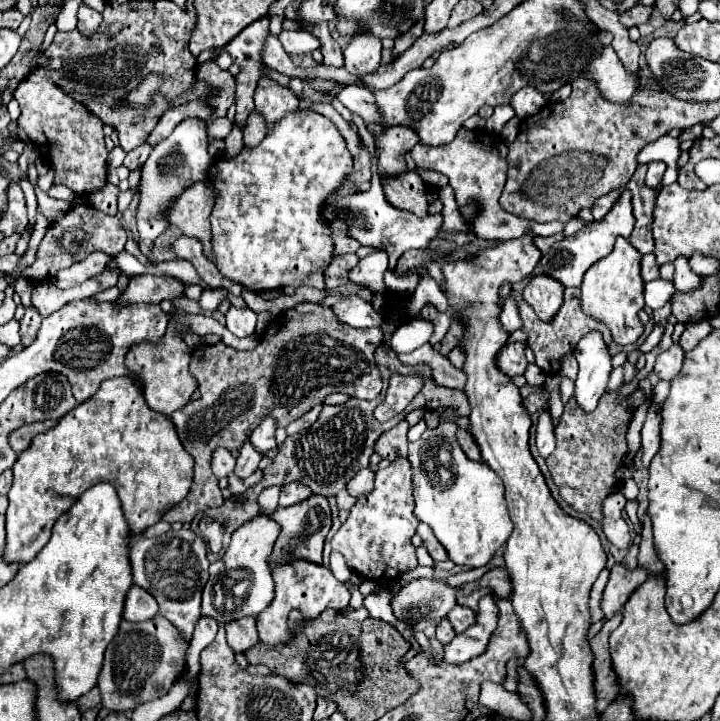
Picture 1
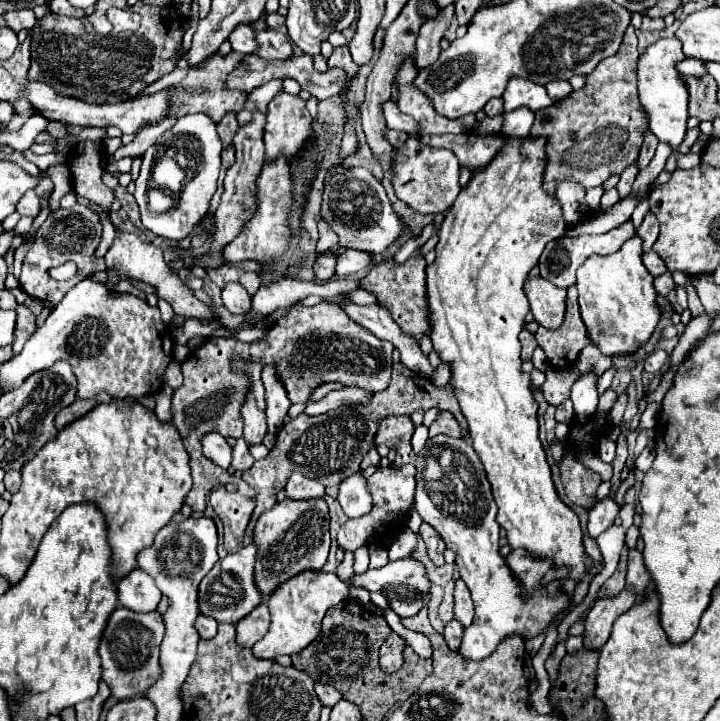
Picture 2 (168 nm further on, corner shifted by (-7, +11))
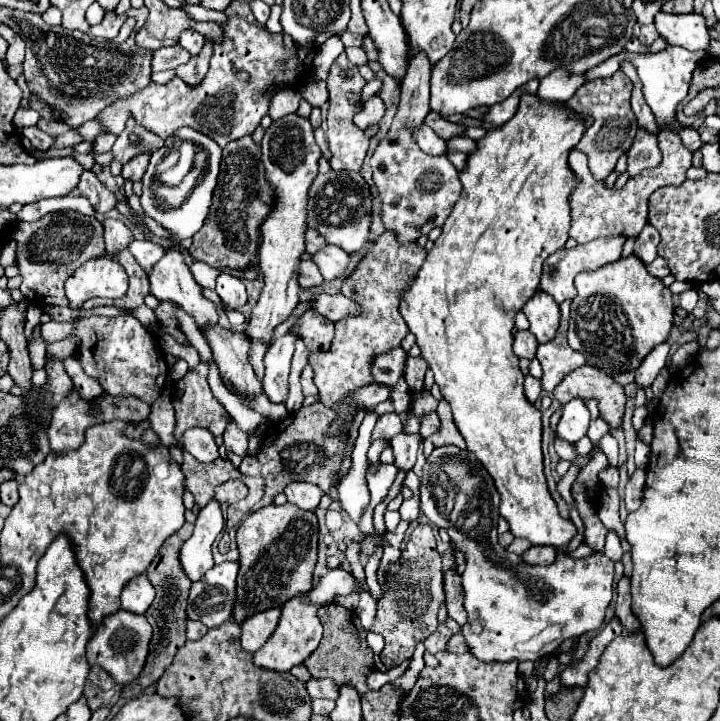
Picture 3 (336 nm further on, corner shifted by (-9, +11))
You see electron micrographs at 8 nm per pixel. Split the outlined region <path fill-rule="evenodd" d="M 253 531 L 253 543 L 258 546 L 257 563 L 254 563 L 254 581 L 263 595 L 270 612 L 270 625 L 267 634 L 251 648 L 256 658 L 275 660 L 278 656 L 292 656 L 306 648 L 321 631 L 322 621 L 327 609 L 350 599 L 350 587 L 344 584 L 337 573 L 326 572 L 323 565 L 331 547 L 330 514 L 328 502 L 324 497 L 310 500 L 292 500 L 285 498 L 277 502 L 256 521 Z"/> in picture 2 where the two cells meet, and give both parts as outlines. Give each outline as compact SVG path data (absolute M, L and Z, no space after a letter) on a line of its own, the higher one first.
M324 497L276 501L272 508L261 513L256 523L253 543L258 546L258 555L254 563L254 581L263 595L262 603L289 578L300 572L323 569L331 547L329 506Z
M321 569L300 572L300 575L289 578L279 584L266 600L270 625L267 634L251 648L252 653L256 658L269 660L284 654L296 654L318 636L327 609L347 599L350 599L350 587L337 577L337 573Z

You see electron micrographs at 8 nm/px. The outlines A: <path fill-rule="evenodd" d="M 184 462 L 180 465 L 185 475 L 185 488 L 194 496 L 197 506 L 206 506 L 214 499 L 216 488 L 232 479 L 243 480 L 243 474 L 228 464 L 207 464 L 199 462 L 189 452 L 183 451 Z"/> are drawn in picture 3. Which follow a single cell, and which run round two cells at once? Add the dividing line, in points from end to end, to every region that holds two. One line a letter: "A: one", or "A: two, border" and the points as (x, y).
A: one

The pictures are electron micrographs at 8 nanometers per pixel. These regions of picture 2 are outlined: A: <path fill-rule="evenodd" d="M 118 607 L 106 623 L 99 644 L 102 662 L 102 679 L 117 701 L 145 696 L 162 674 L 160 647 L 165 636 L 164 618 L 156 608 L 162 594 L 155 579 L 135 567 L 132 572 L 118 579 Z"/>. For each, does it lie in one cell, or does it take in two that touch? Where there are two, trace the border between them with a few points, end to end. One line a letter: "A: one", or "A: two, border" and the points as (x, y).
A: two, border (118, 605), (123, 605), (137, 612), (155, 610)

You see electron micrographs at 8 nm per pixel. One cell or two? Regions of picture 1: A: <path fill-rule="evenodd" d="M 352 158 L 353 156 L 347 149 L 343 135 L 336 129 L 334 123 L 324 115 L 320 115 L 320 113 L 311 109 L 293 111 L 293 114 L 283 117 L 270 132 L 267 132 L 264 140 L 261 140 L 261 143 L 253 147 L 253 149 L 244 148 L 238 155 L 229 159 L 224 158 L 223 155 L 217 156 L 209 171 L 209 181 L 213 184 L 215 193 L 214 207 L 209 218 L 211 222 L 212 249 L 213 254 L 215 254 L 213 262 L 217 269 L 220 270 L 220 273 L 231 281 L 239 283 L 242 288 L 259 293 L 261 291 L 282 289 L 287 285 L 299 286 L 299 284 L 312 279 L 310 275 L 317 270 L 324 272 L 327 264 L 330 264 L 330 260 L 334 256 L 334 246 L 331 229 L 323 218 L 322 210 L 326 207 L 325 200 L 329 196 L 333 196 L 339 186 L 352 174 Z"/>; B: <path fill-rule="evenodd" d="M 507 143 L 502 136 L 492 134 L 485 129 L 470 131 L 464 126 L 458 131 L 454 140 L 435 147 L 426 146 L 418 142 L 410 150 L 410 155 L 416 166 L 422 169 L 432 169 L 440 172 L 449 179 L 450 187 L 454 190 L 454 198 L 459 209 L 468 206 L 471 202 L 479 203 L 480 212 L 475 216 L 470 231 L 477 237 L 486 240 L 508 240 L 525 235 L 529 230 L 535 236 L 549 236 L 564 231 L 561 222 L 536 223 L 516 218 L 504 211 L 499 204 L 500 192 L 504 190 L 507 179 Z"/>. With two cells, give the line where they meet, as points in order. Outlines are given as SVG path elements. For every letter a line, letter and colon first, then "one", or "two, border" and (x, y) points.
A: one
B: one

